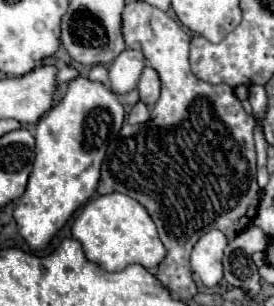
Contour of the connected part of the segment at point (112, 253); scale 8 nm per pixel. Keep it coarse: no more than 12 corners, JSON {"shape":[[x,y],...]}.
{"shape":[[119,192],[91,198],[71,234],[109,272],[165,258],[151,216]]}

